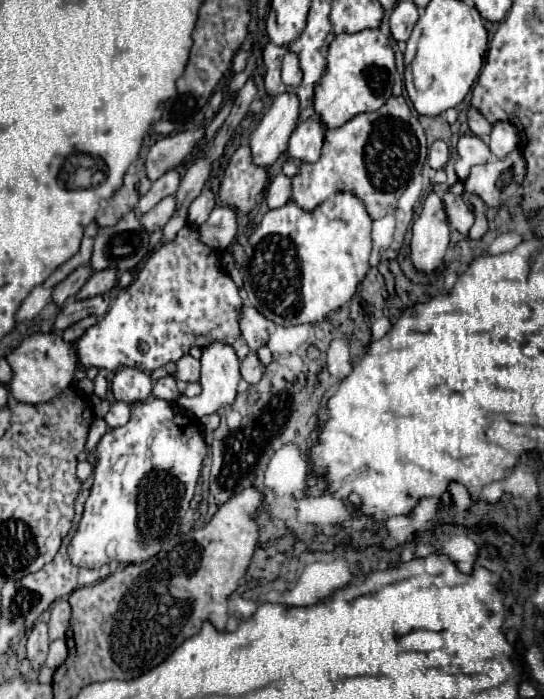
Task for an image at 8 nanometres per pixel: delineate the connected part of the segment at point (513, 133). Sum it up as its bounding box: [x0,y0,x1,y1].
[489,122,519,158]

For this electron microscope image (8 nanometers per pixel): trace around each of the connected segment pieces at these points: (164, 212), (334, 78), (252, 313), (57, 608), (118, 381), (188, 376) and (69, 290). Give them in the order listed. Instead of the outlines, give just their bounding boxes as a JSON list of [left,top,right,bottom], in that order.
[[141,196,177,234],[315,28,397,128],[239,306,275,350],[49,598,71,640],[113,366,153,402],[175,354,201,382],[51,266,91,308]]

